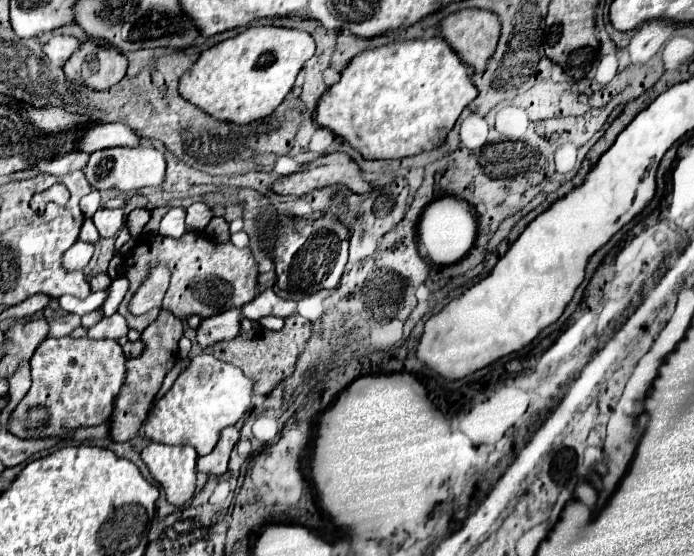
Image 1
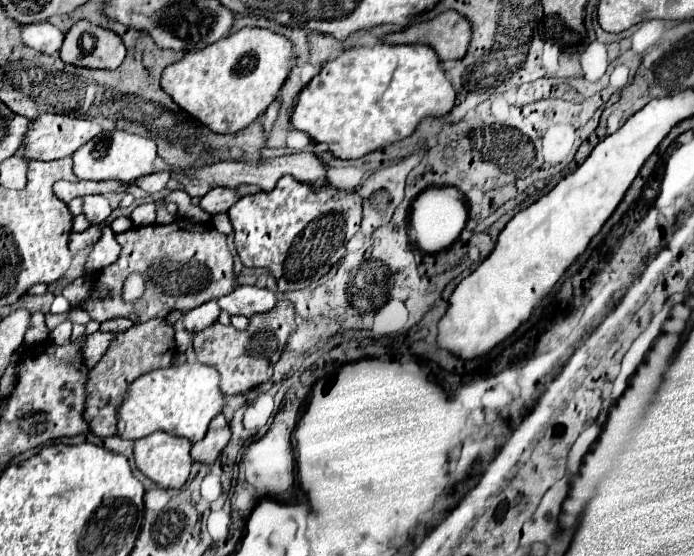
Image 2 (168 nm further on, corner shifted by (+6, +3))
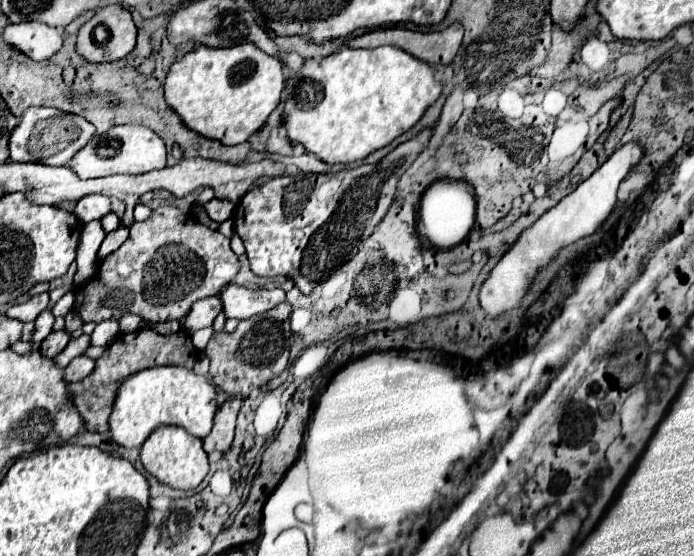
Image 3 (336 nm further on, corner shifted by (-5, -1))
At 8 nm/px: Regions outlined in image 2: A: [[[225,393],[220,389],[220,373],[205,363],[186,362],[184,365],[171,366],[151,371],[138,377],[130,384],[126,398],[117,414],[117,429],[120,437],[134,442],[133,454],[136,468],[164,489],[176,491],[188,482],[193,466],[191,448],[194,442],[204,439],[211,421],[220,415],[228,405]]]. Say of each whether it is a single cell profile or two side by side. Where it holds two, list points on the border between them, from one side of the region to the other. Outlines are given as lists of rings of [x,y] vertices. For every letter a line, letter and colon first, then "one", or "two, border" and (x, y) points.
A: two, border (134, 442), (142, 436), (146, 436), (156, 430), (161, 430), (184, 436), (193, 443)

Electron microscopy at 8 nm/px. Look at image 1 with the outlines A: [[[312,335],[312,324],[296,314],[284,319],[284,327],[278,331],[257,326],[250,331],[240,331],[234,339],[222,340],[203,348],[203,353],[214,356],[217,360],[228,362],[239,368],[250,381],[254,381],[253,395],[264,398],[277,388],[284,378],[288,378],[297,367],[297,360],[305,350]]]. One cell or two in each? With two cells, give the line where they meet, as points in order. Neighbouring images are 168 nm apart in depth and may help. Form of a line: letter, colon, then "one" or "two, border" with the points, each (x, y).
A: one

